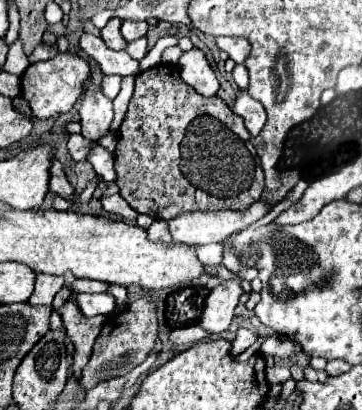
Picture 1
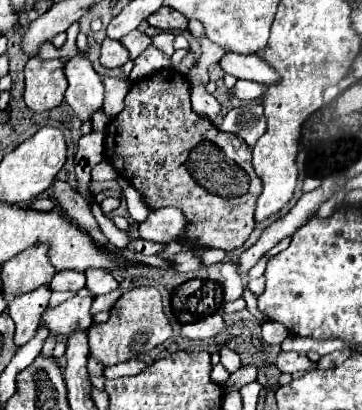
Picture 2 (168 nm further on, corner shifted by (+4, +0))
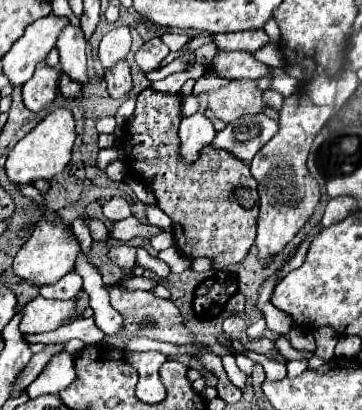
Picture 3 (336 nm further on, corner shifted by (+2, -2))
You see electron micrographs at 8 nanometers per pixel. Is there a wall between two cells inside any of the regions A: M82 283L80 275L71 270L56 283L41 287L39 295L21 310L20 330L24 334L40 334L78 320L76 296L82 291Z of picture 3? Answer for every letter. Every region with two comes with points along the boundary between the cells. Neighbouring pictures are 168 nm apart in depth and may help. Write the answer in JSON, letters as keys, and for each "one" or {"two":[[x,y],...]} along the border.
{"A":{"two":[[39,294],[53,299],[75,299]]}}

